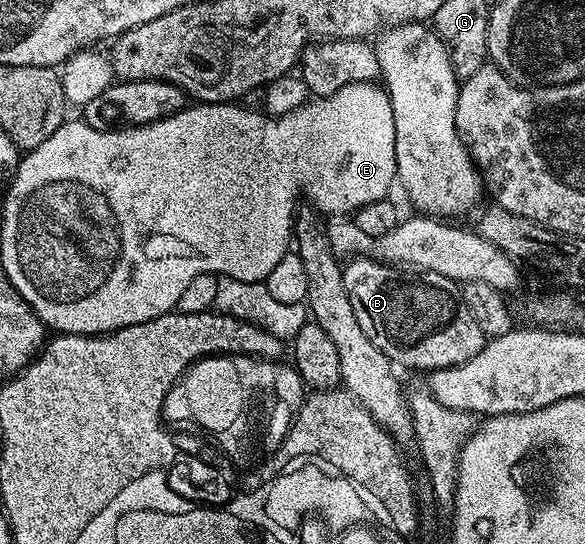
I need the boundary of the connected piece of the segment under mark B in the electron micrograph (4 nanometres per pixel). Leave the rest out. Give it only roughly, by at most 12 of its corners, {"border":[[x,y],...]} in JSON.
{"border":[[353,257],[343,285],[398,368],[471,361],[487,337],[454,279]]}

